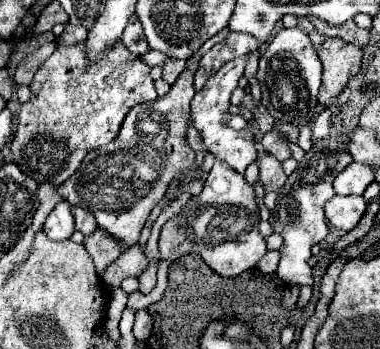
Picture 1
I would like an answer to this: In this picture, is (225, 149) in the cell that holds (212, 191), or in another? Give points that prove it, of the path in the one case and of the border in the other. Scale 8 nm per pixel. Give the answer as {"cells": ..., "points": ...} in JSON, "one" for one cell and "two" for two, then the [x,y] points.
{"cells":"two","points":[[215,157],[220,158],[223,162],[226,162],[232,168],[232,171],[237,171],[239,172],[239,174],[244,174]]}

